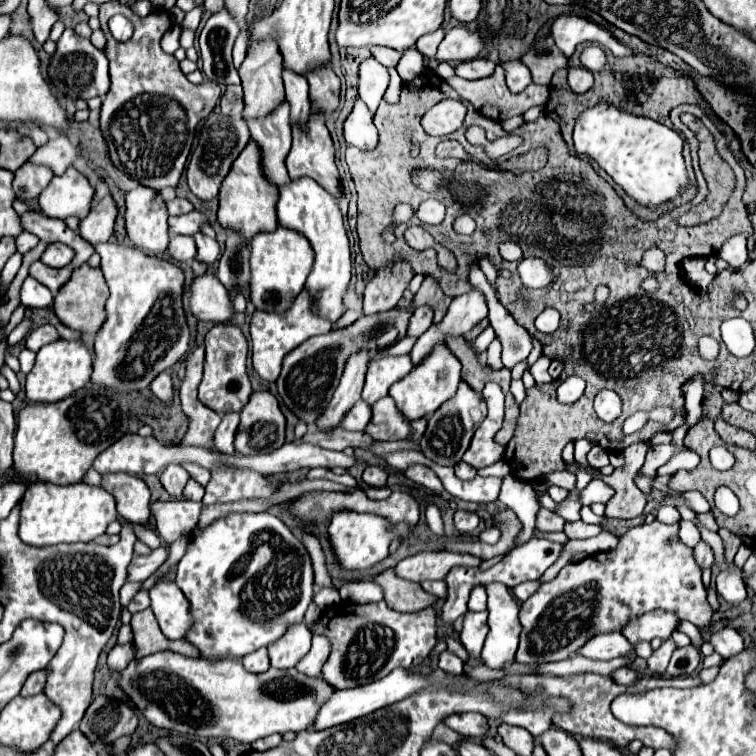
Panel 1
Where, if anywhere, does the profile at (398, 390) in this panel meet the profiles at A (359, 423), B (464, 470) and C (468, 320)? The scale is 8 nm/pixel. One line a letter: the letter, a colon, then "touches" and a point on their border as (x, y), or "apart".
A: apart
B: apart
C: touches (429, 354)

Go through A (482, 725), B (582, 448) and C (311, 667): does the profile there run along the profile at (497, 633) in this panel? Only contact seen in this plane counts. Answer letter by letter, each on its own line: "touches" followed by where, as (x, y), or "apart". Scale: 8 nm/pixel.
A: apart
B: apart
C: apart

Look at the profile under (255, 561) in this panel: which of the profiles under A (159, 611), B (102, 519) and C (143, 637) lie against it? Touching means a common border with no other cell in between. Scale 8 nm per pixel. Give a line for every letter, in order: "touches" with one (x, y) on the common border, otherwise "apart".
A: touches (188, 607)
B: apart
C: touches (192, 645)

